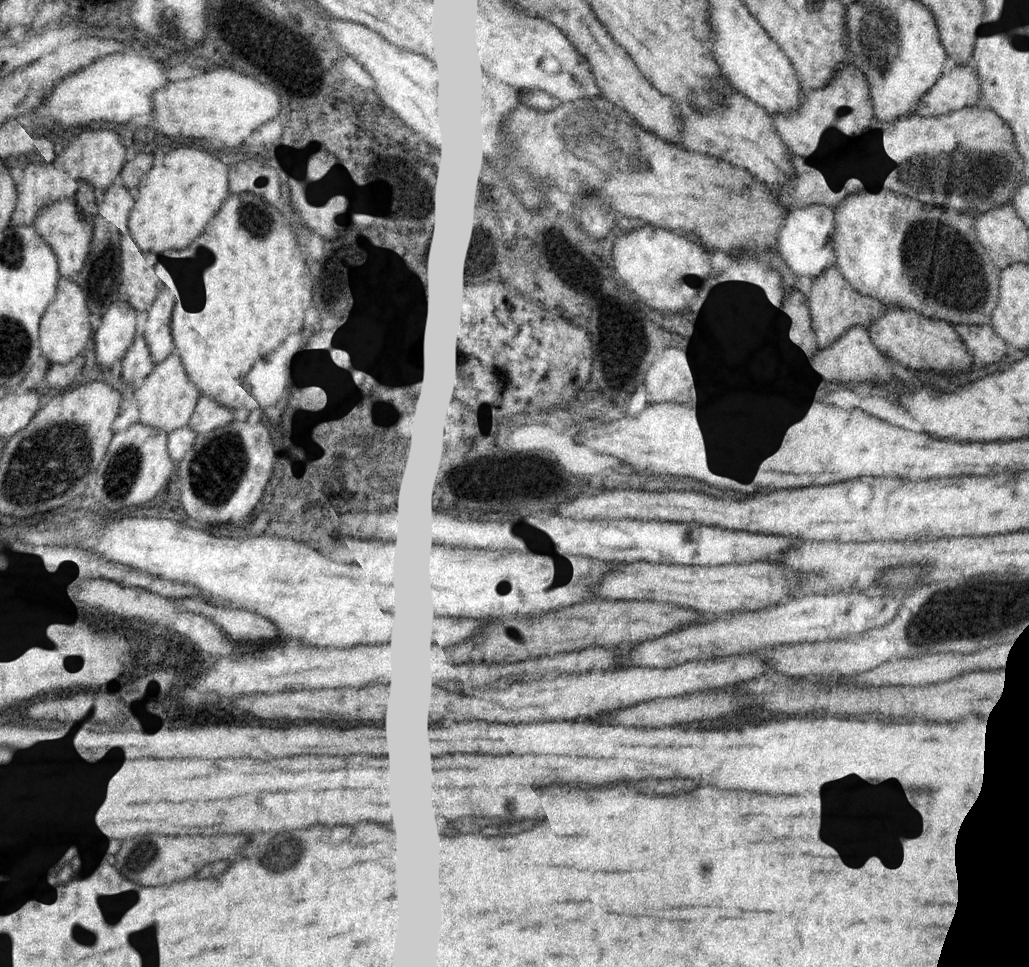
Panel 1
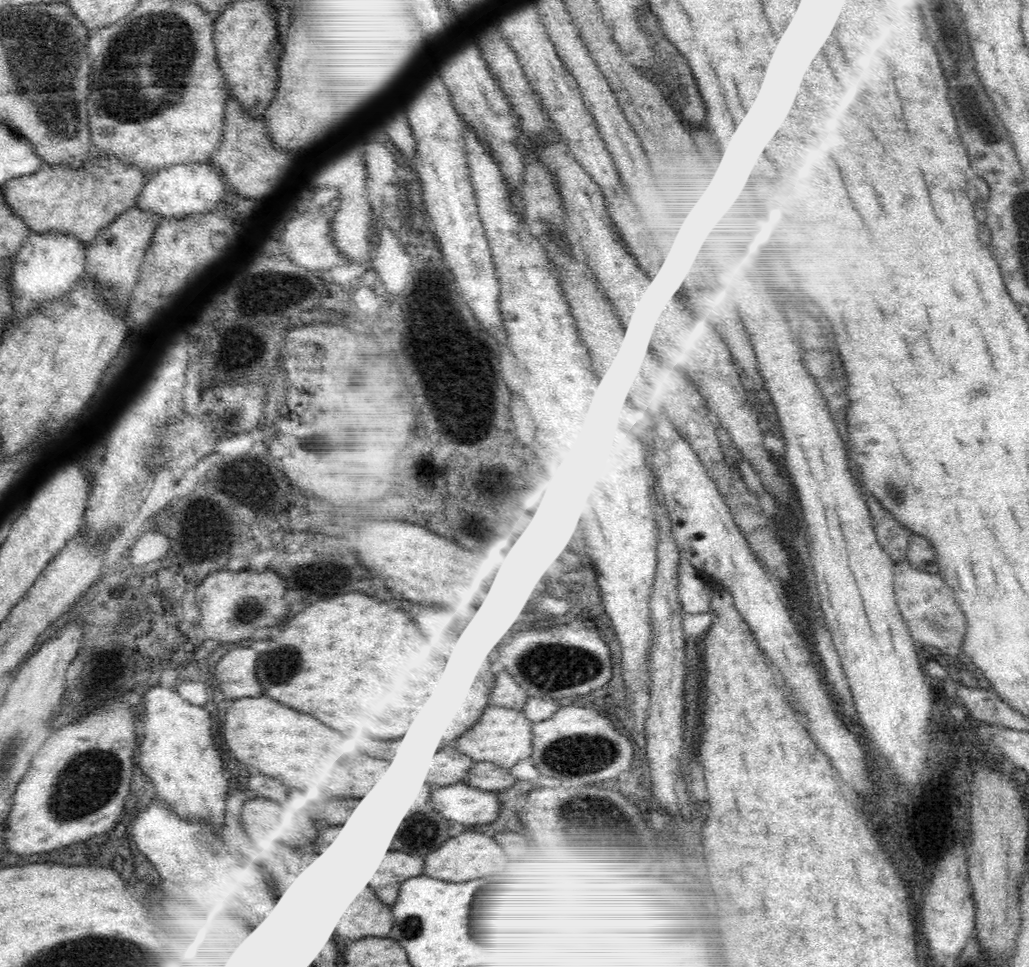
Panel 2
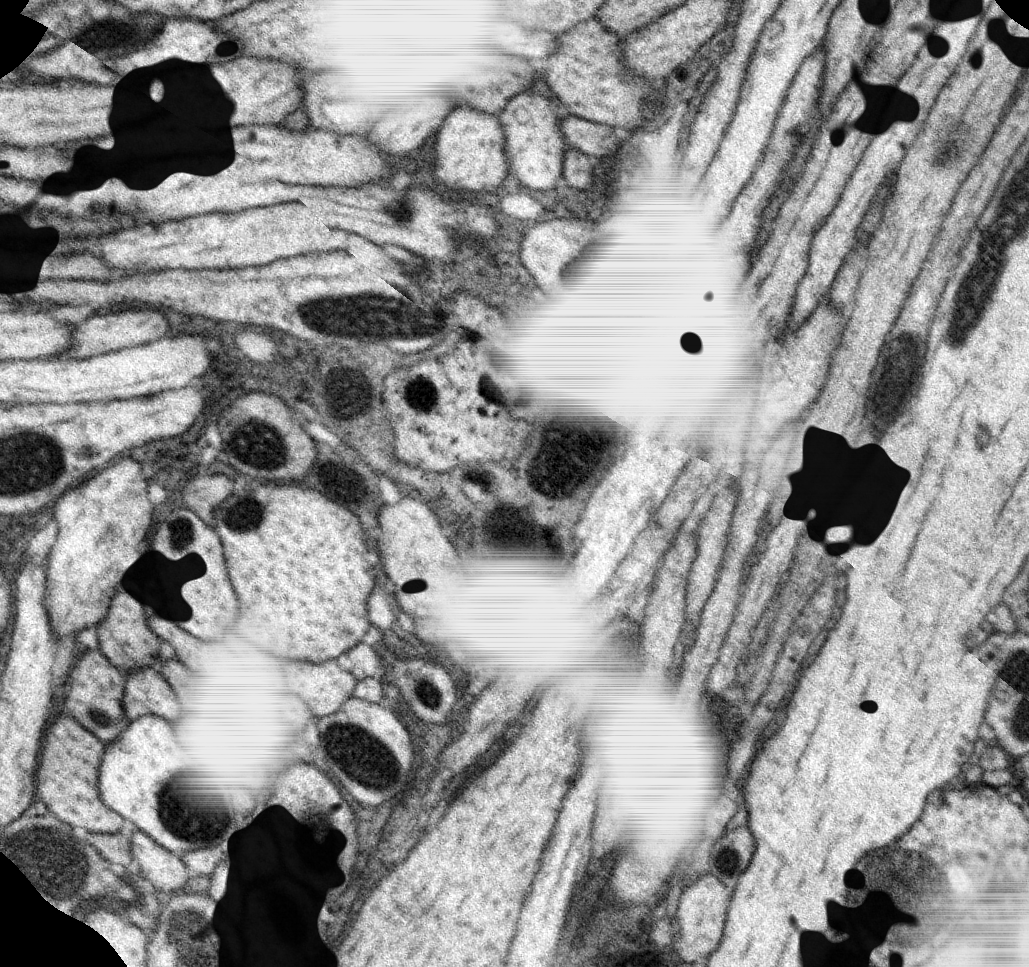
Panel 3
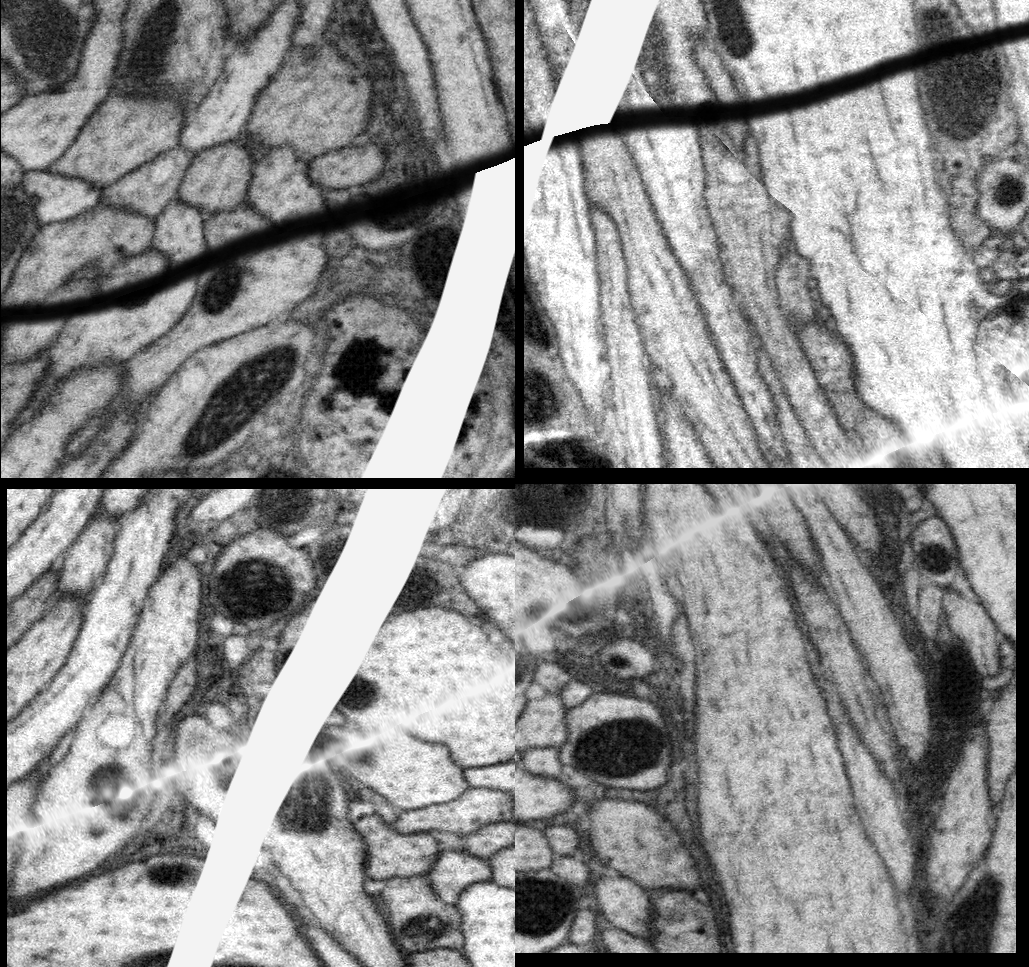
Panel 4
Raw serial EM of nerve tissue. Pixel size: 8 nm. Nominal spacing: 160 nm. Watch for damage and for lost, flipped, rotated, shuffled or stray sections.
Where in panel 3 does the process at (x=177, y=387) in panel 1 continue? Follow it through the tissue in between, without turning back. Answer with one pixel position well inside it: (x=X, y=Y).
(x=323, y=687)

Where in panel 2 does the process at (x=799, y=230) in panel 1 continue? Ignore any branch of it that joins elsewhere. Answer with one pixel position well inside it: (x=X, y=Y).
(x=193, y=188)

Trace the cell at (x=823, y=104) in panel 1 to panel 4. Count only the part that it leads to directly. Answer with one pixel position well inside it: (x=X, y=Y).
(x=125, y=132)

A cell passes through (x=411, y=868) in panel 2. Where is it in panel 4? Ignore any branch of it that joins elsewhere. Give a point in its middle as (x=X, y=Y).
(x=453, y=871)

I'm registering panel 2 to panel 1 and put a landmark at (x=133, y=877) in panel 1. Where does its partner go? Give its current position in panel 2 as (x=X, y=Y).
(x=954, y=626)

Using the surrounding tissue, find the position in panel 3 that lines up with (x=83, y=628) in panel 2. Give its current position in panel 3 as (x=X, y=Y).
(x=127, y=345)

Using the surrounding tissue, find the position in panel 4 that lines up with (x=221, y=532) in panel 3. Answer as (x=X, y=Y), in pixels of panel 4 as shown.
(x=344, y=721)

